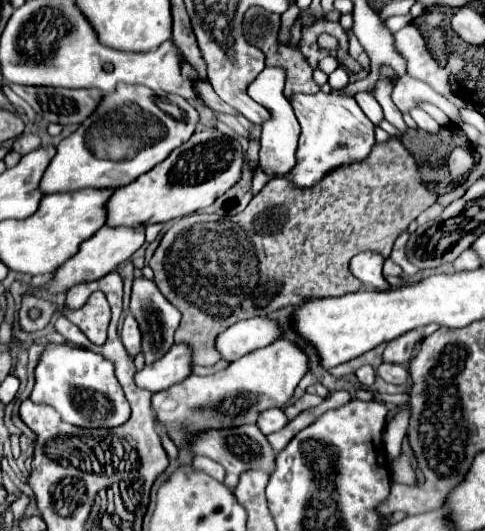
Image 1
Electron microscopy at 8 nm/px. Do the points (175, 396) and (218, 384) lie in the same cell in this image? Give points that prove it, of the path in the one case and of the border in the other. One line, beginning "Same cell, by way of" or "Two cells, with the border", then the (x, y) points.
Same cell, by way of (198, 397)

